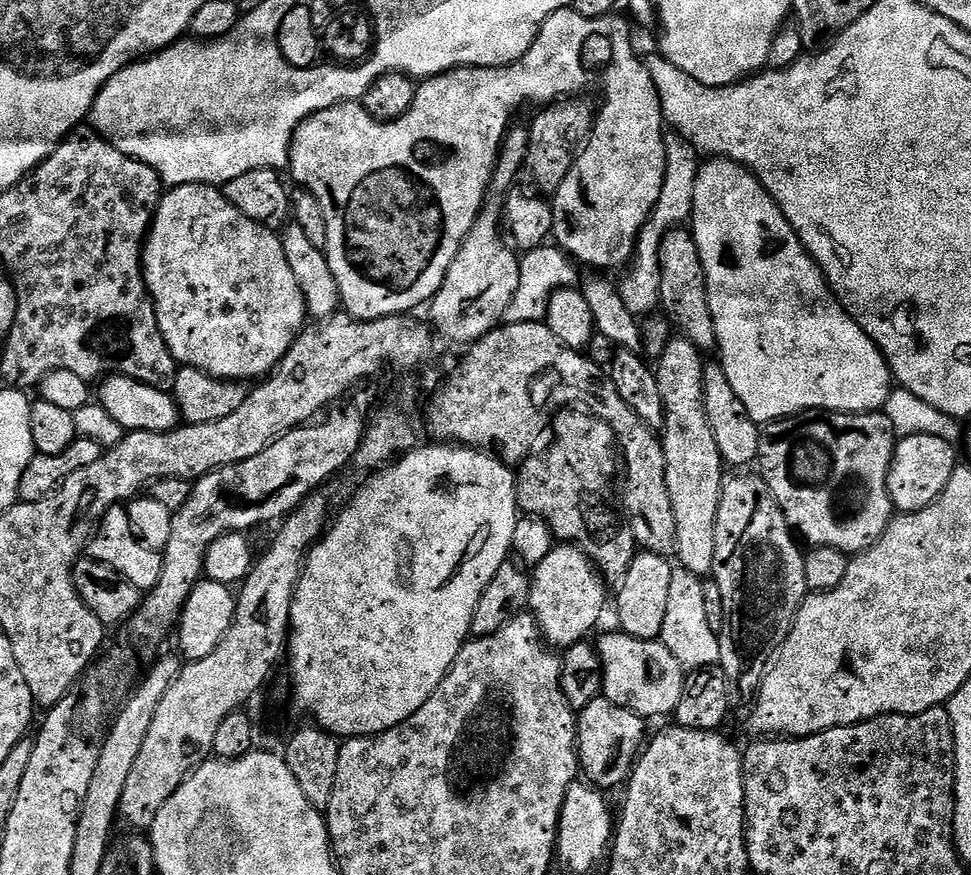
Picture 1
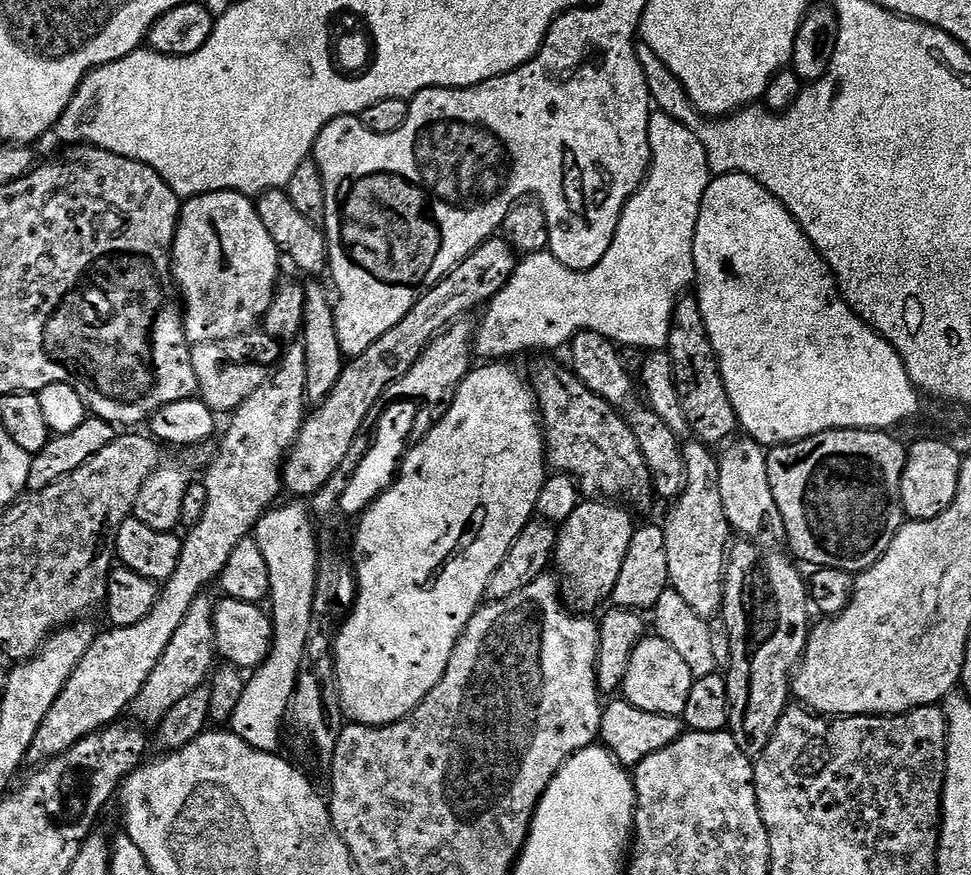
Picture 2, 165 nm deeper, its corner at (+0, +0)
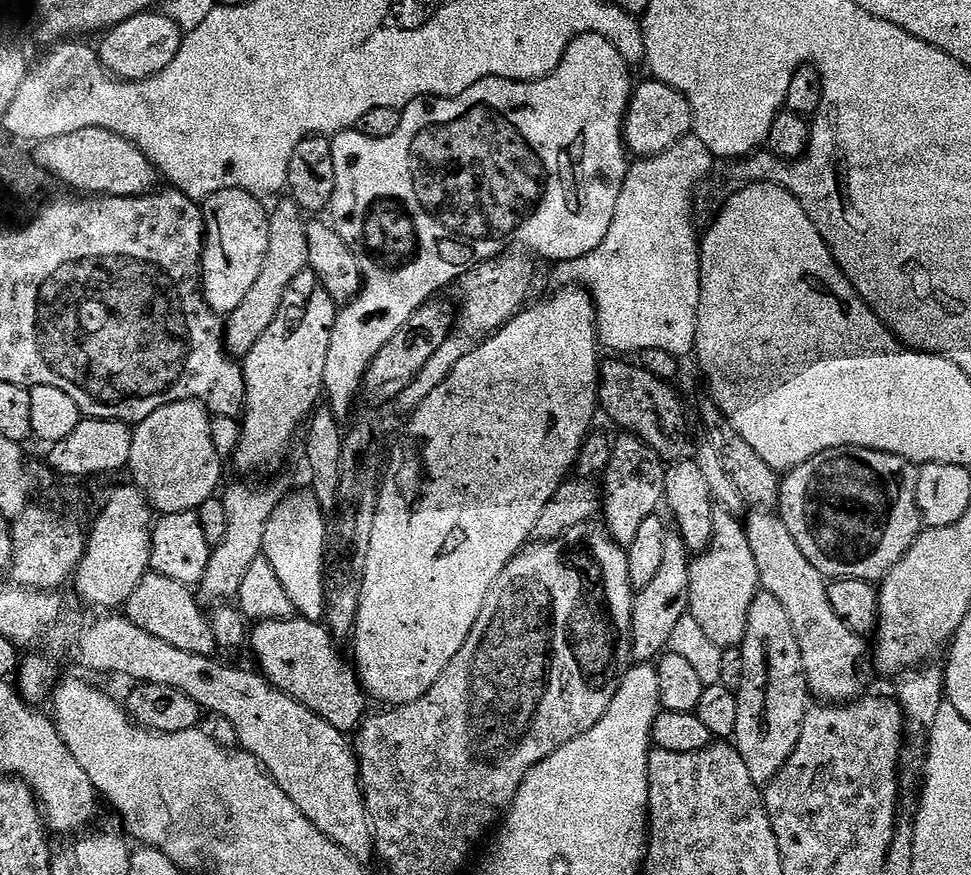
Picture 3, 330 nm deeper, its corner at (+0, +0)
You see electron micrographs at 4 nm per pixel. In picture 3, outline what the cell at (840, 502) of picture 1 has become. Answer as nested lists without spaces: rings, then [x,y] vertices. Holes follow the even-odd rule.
[[[835,448],[783,473],[778,515],[824,577],[880,582],[920,537],[917,494],[918,468],[910,461],[869,448]]]

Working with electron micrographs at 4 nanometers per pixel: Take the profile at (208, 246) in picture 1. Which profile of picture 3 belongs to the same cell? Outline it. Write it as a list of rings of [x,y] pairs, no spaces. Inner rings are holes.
[[[241,188],[222,190],[203,201],[205,225],[216,224],[216,236],[220,239],[205,239],[204,263],[202,265],[204,297],[209,306],[218,314],[233,312],[242,302],[242,298],[246,298],[250,286],[254,286],[258,274],[262,274],[262,266],[266,262],[266,250],[270,250],[270,222],[268,221],[270,212],[267,207],[264,209],[260,204],[263,204],[261,197],[251,196]]]

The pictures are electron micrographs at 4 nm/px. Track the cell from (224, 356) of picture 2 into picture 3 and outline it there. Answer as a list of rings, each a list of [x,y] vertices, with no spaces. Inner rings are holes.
[[[290,198],[284,201],[275,209],[271,209],[268,221],[270,222],[270,250],[266,250],[266,262],[262,266],[262,274],[258,274],[254,286],[242,298],[240,305],[227,313],[224,324],[224,347],[233,357],[243,358],[270,330],[270,322],[278,314],[282,306],[282,298],[290,290],[290,282],[298,278],[298,274],[309,271],[308,254],[309,247],[306,246],[306,220],[302,215],[300,207]]]

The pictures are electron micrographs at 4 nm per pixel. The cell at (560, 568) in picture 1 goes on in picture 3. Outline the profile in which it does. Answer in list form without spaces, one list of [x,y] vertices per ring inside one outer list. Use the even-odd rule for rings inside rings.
[[[627,434],[617,437],[614,440],[610,466],[602,477],[602,520],[608,529],[608,535],[617,544],[627,546],[634,542],[642,522],[657,515],[656,507],[661,507],[666,464],[656,451],[643,444],[638,437]]]

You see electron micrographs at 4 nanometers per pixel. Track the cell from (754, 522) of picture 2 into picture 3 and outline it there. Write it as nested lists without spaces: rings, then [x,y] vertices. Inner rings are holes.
[[[768,510],[753,513],[744,524],[744,533],[748,535],[750,550],[754,550],[754,562],[758,562],[760,587],[778,598],[790,618],[798,650],[802,650],[809,693],[832,706],[857,699],[861,695],[860,659],[864,656],[865,641],[834,614],[828,597],[829,581],[798,550],[798,542],[794,542],[779,515]]]

